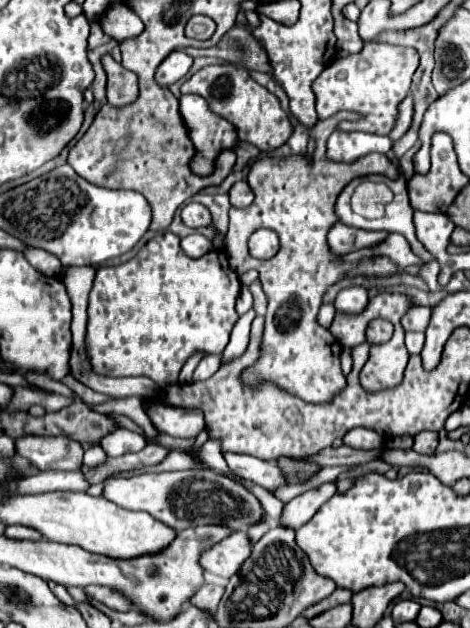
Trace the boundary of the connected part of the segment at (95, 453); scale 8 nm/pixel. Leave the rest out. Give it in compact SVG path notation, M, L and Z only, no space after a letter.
M96 444L96 446L90 446L88 450L86 450L86 454L84 454L84 466L100 466L100 464L104 464L108 460L108 456L104 454L104 450L102 450L102 446L100 444Z

